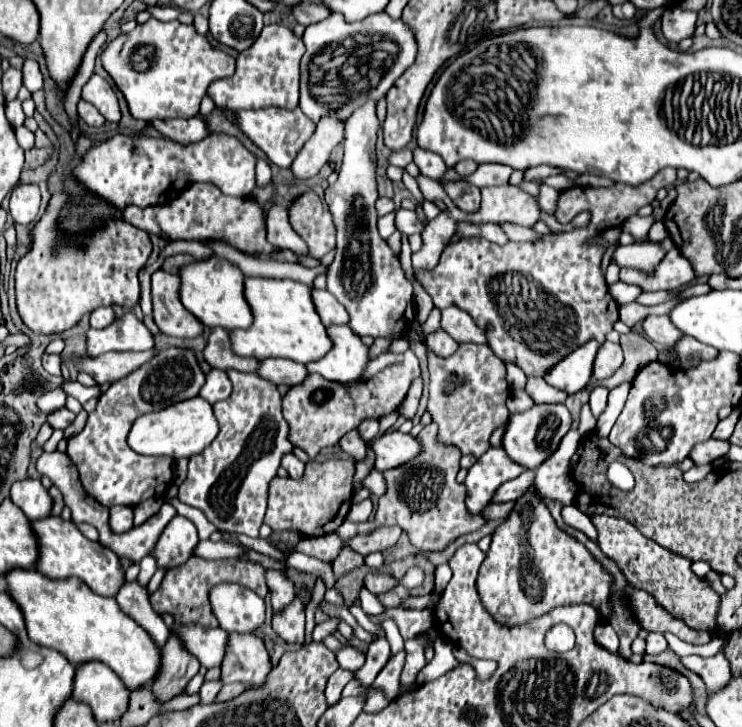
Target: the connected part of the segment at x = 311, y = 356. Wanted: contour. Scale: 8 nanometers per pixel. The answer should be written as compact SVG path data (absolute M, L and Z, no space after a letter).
M245 278L245 298L255 322L247 330L231 330L231 344L237 354L265 358L289 358L301 364L321 360L331 350L331 338L313 304L311 288L295 280Z

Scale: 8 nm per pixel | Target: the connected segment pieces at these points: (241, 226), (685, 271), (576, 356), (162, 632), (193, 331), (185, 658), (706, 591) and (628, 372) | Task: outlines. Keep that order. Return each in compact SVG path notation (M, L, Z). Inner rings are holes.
M191 184L189 188L185 188L181 192L181 196L177 196L173 202L163 204L163 206L147 206L147 208L139 208L129 204L129 208L123 208L123 218L149 232L155 234L155 220L161 228L161 236L169 238L169 240L207 240L207 238L217 238L217 240L225 240L231 246L253 254L253 252L261 252L261 254L269 254L273 250L277 250L275 246L271 246L265 240L265 224L263 224L263 208L253 202L251 198L233 198L233 196L225 196L219 192L219 188L215 188L213 184Z
M671 250L667 256L655 266L651 276L635 270L635 268L621 268L621 280L627 284L637 284L645 292L653 290L677 290L689 284L695 278L691 262L679 252Z
M589 340L587 344L579 346L575 352L565 356L557 366L553 366L545 374L547 384L567 394L575 394L583 390L593 376L593 360L597 356L597 350L599 350L597 340Z
M139 580L125 582L121 592L117 594L117 602L127 616L131 616L137 624L141 624L141 628L145 628L153 636L159 648L165 644L169 628L165 626L163 618L151 608L147 586L141 586Z
M155 270L151 276L153 320L167 336L197 338L203 334L203 324L187 312L179 300L179 276L165 270Z
M171 634L167 644L163 646L161 670L159 670L159 676L151 684L155 696L161 702L167 702L173 696L179 696L183 688L187 686L187 682L201 668L199 660L195 660L195 656L191 656L191 652L187 652L187 648L183 648L181 644L183 642L179 640L179 636Z
M595 514L591 516L591 522L597 528L599 548L619 564L633 588L647 590L649 594L653 594L663 608L667 608L675 618L681 618L687 626L701 632L717 632L715 616L719 612L721 596L711 588L705 578L699 578L691 570L691 560L671 550L665 550L657 542L647 540L647 536L643 536L631 522L623 518Z
M633 332L623 334L619 344L621 344L623 354L625 354L623 366L621 366L611 378L607 378L607 380L597 380L595 384L589 384L589 386L587 386L589 392L591 392L595 386L605 386L605 388L611 390L611 388L619 386L621 382L631 382L631 380L635 378L635 372L639 372L639 368L643 368L643 366L647 366L649 362L653 362L655 356L657 356L657 348L655 348L649 340L645 340L645 338L641 338L641 336L633 334Z

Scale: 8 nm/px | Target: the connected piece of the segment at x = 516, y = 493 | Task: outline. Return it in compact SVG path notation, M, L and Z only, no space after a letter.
M523 470L523 474L519 474L517 478L501 484L493 496L491 502L509 502L509 500L519 500L519 496L525 496L527 490L531 488L535 480L535 472L533 470Z

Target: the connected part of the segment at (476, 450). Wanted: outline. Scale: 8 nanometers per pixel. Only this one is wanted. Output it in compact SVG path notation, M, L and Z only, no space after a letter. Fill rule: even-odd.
M459 344L457 352L447 358L435 356L433 352L427 352L427 356L429 356L429 374L431 374L427 410L433 414L433 422L439 426L439 440L443 444L457 446L463 454L473 454L475 458L479 458L489 450L491 432L509 420L509 412L505 406L509 398L505 362L499 360L487 344Z

